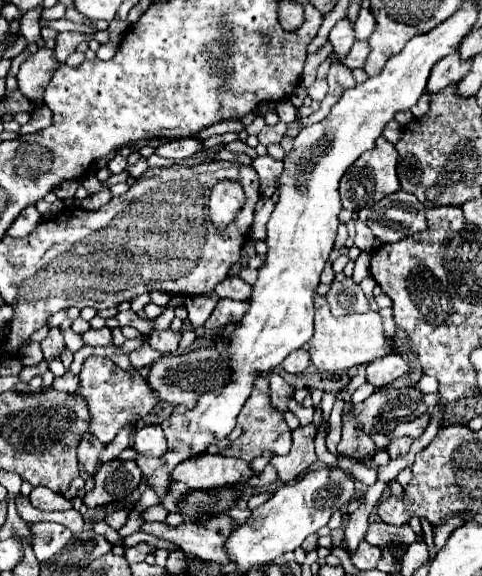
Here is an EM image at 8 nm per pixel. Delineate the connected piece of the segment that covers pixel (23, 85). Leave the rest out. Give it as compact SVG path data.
M40 47L34 55L30 55L20 71L18 71L18 91L28 97L32 103L32 109L42 107L42 95L46 89L46 83L50 83L50 75L60 67L60 63L54 59L52 51L46 47Z

